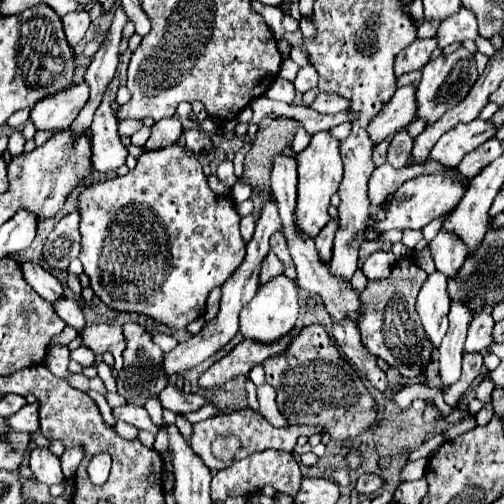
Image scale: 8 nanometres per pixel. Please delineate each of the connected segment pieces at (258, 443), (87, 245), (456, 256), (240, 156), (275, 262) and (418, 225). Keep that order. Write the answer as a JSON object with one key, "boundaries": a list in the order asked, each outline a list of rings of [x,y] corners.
{"boundaries":[[[[250,408],[232,412],[228,416],[214,416],[204,422],[194,424],[194,434],[192,434],[192,450],[204,460],[204,464],[212,470],[218,472],[222,468],[232,466],[232,462],[246,458],[248,454],[262,452],[268,448],[274,450],[292,450],[296,446],[298,436],[312,436],[312,434],[324,434],[326,430],[320,430],[320,426],[284,426],[284,428],[274,428],[268,424],[268,420],[252,412]]],[[[172,144],[172,146],[166,146],[166,148],[160,148],[160,150],[146,150],[138,162],[136,162],[136,168],[130,170],[128,174],[124,176],[116,176],[114,180],[98,180],[98,182],[92,182],[90,186],[86,186],[80,196],[78,196],[78,210],[80,210],[80,260],[82,260],[82,266],[84,266],[84,272],[88,274],[90,278],[90,288],[94,290],[94,294],[112,310],[118,310],[118,312],[136,312],[136,314],[144,314],[148,318],[152,318],[154,322],[158,324],[164,324],[168,328],[174,328],[174,330],[180,330],[180,328],[186,328],[188,322],[192,320],[198,320],[202,314],[204,314],[204,308],[206,308],[206,298],[210,294],[210,290],[214,290],[216,286],[222,286],[226,282],[226,278],[240,266],[240,262],[244,260],[244,254],[246,254],[246,244],[240,236],[240,230],[238,230],[238,224],[240,224],[240,216],[236,212],[236,204],[234,200],[230,200],[226,194],[218,196],[210,190],[208,186],[208,180],[202,172],[202,164],[198,162],[198,158],[192,154],[192,150],[188,150],[186,146],[178,146],[178,144]]],[[[442,230],[430,242],[430,250],[432,250],[432,256],[434,256],[436,270],[446,274],[448,278],[456,278],[456,270],[460,270],[464,260],[466,260],[464,242],[460,242],[460,238],[456,238],[450,232],[444,234],[444,230]]],[[[252,142],[247,143],[235,153],[233,164],[234,164],[234,173],[237,179],[240,179],[242,176],[244,159],[247,152],[251,149],[251,147],[252,147]]],[[[270,251],[268,258],[264,258],[262,262],[262,274],[260,274],[260,282],[266,282],[268,278],[276,276],[276,274],[283,274],[284,266],[278,259],[278,257]]],[[[422,174],[418,178],[412,178],[408,182],[404,182],[396,194],[388,200],[386,204],[386,220],[378,222],[376,224],[376,230],[390,230],[390,228],[400,228],[400,230],[406,230],[406,228],[412,228],[412,230],[422,230],[430,220],[434,218],[440,218],[446,212],[450,212],[458,202],[460,198],[464,196],[464,180],[454,180],[450,176],[444,176],[444,174]]]]}

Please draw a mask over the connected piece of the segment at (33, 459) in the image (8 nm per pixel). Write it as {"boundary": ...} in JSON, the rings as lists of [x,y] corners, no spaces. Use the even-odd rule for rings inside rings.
{"boundary":[[[34,448],[30,452],[30,468],[34,472],[34,476],[52,486],[52,484],[60,484],[64,482],[64,474],[62,474],[62,468],[60,468],[60,460],[48,450],[48,448]]]}

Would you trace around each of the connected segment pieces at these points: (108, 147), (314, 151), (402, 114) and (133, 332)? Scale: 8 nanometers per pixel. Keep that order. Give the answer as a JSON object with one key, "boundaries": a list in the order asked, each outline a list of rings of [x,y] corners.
{"boundaries":[[[[114,78],[108,88],[106,94],[102,98],[100,108],[94,114],[94,122],[90,128],[92,134],[92,166],[106,174],[110,170],[118,170],[120,166],[124,166],[124,160],[128,156],[124,144],[120,142],[118,130],[116,130],[116,116],[110,108],[114,96],[118,90],[118,78]]],[[[318,132],[312,136],[312,142],[306,150],[302,150],[298,158],[298,198],[296,198],[296,228],[308,236],[316,238],[320,228],[328,224],[328,206],[330,196],[336,194],[338,184],[342,180],[342,158],[338,150],[338,140],[330,136],[330,132]]],[[[408,84],[398,88],[388,106],[384,106],[384,110],[376,118],[372,118],[368,134],[374,140],[374,144],[380,144],[388,134],[410,124],[414,118],[416,118],[416,86]]],[[[124,324],[124,340],[126,340],[126,348],[124,348],[124,370],[120,372],[120,376],[116,378],[116,386],[118,386],[118,394],[122,398],[126,398],[128,404],[134,406],[144,406],[148,398],[154,398],[160,394],[160,390],[164,390],[164,386],[168,386],[168,374],[164,374],[164,352],[154,346],[150,334],[140,326],[140,324]]]]}

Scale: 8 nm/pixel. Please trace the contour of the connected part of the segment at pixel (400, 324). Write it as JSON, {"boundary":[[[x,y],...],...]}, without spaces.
{"boundary":[[[404,258],[396,262],[388,278],[368,282],[366,290],[362,292],[362,316],[358,324],[362,344],[368,348],[370,354],[382,358],[388,366],[398,368],[404,378],[414,378],[422,374],[434,352],[432,342],[428,342],[428,336],[424,334],[420,318],[414,310],[418,290],[426,278],[428,274],[412,258]]]}

